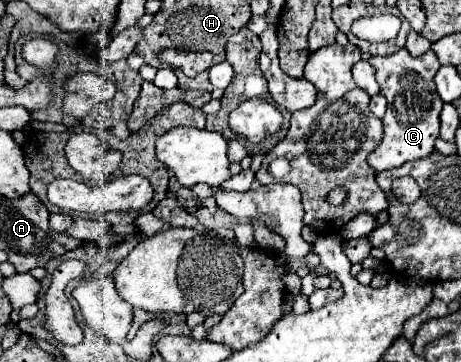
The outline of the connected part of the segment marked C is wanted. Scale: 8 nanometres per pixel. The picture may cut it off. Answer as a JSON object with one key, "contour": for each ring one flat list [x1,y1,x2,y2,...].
{"contour":[[400,49,390,55,370,57,372,67,376,69,376,79,380,83,380,93,388,99,388,109,382,119,384,137,380,145,368,155,368,165,380,173,386,169,400,167,406,161,426,157,434,151,434,141,440,131,440,111,444,101,436,95,434,75,440,67,436,53,428,51,420,57,412,57,408,49]]}

